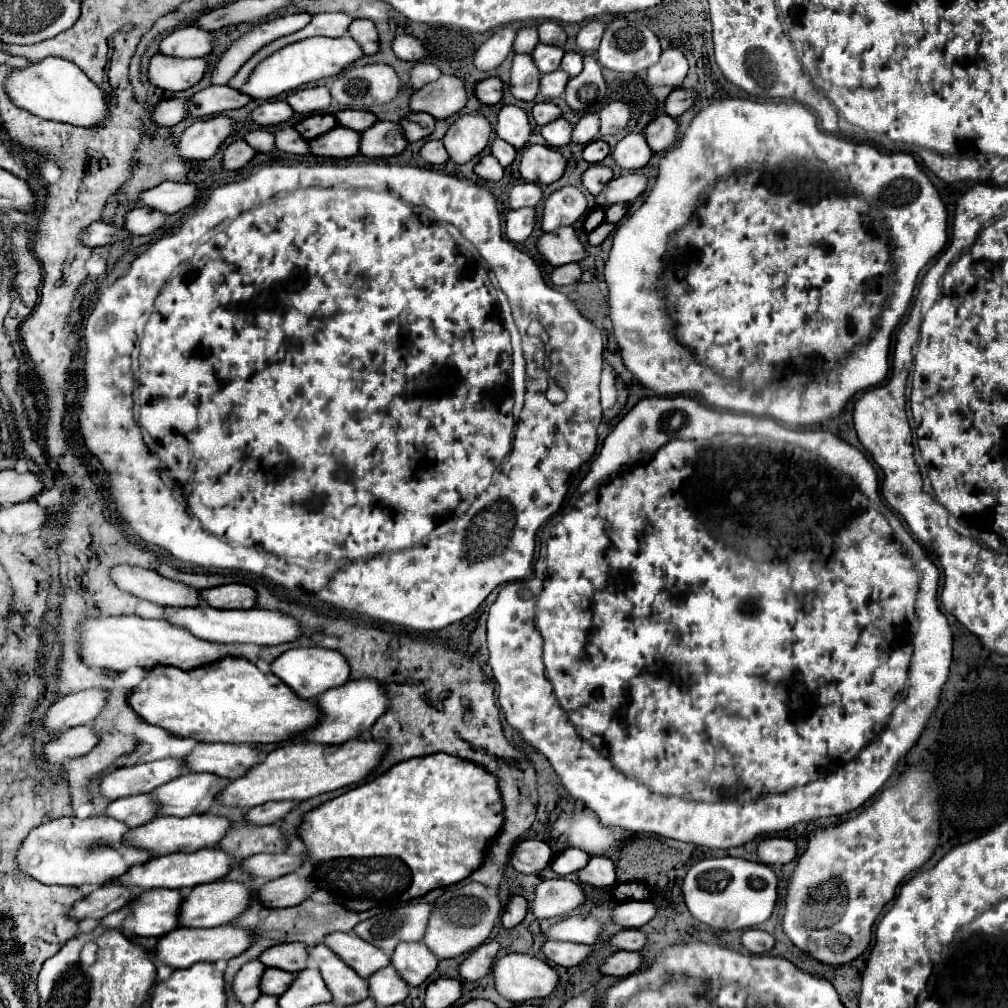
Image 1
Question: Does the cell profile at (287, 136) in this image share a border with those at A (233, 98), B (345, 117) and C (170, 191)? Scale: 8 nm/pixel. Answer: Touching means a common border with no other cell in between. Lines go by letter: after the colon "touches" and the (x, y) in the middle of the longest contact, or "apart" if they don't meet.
A: apart
B: apart
C: apart

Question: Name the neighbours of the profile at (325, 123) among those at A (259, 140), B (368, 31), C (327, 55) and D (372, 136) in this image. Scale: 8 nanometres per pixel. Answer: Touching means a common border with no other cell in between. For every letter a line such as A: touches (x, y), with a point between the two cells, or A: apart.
A: apart
B: apart
C: apart
D: apart

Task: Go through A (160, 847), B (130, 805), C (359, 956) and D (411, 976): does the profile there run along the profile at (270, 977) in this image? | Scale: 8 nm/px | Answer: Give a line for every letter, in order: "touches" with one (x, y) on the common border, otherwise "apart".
A: apart
B: apart
C: apart
D: apart

